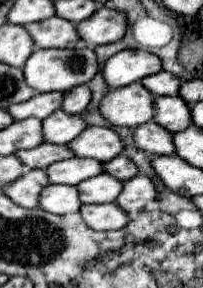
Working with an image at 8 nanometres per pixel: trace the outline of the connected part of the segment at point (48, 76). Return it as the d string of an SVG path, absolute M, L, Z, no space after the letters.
M38 49L30 55L30 59L24 65L26 83L36 93L46 93L46 91L66 93L72 87L88 83L96 73L98 73L98 61L96 61L96 53L90 49L48 49L48 51Z

